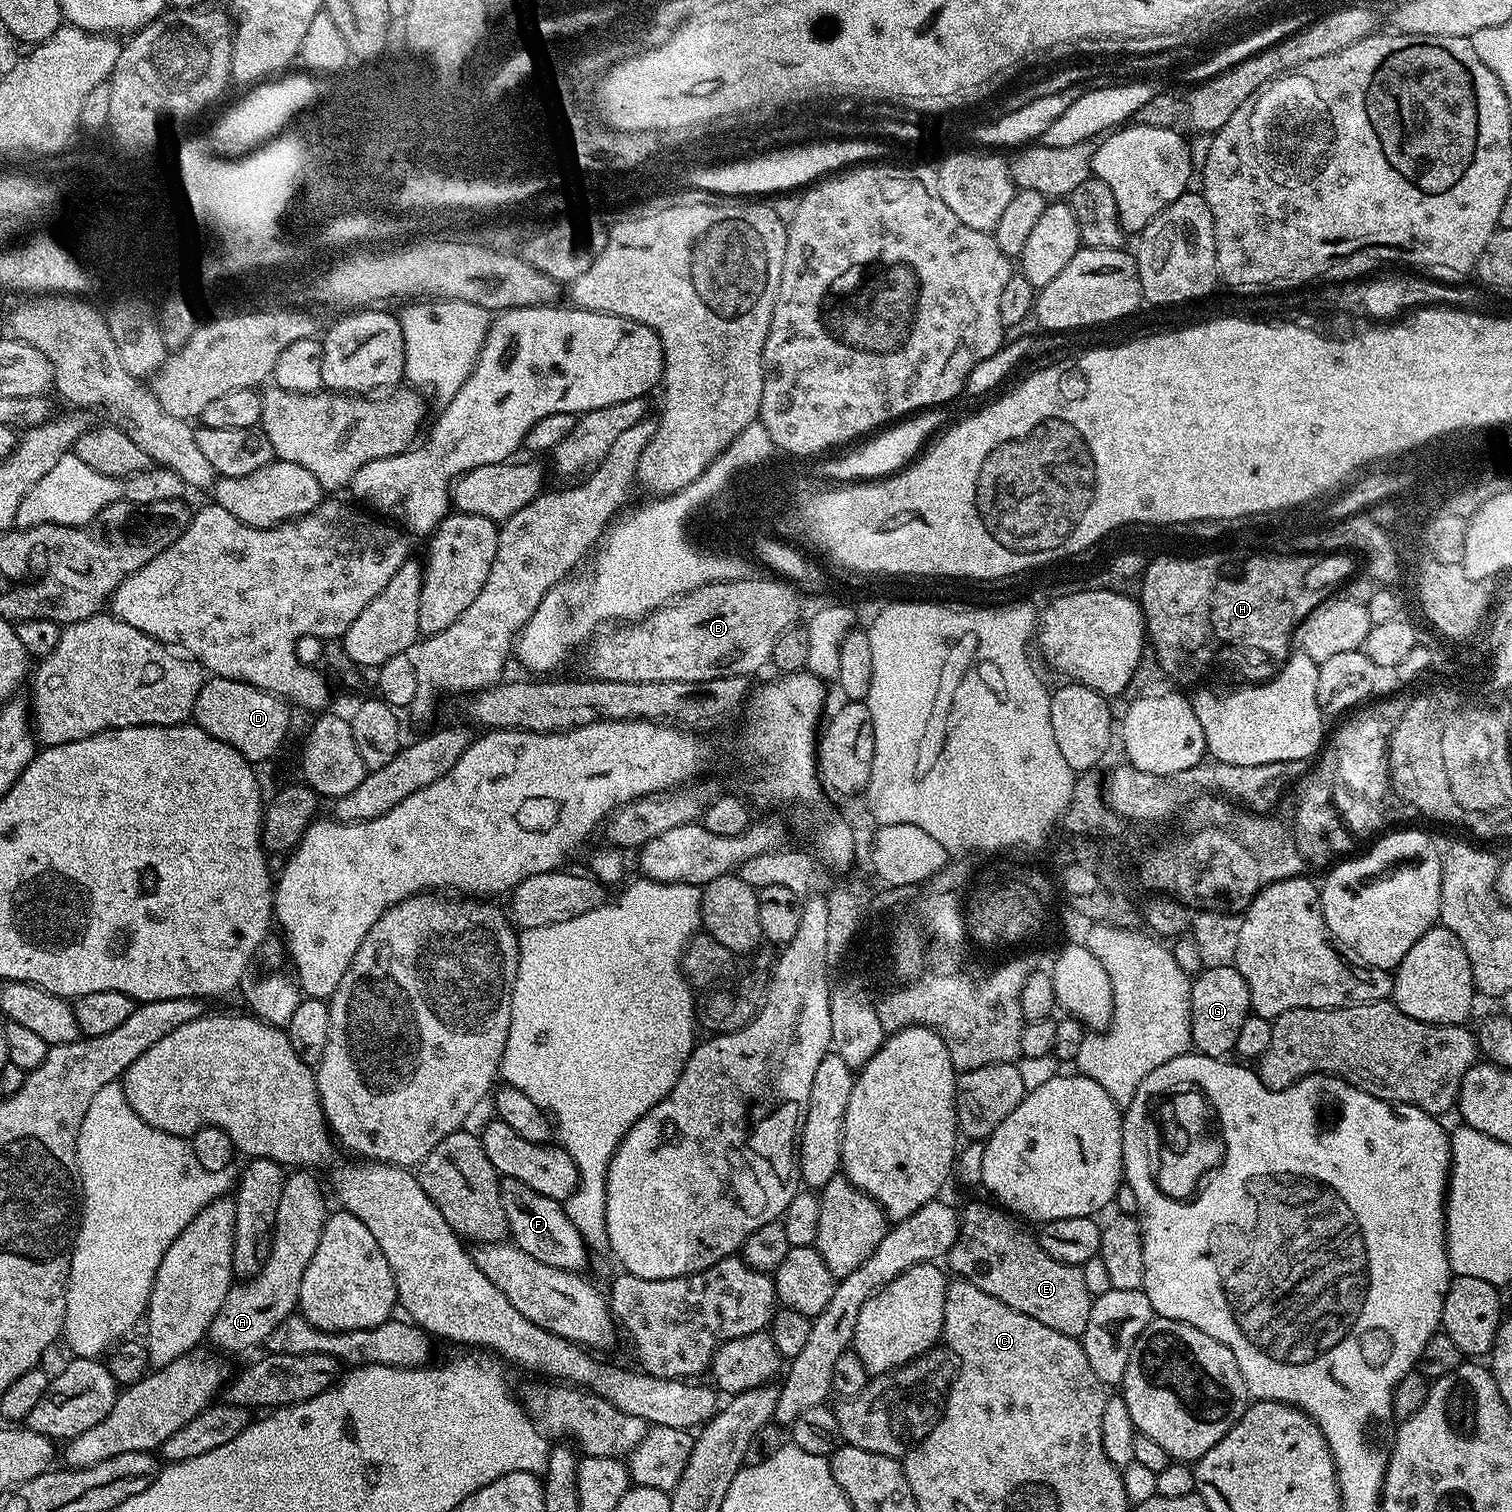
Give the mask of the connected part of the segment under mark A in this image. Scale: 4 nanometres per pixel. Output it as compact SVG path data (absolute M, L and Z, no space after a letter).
M296 1170L285 1175L282 1186L282 1198L278 1198L278 1210L272 1227L272 1248L268 1251L266 1262L256 1276L249 1276L233 1283L226 1294L226 1302L222 1302L218 1314L214 1314L214 1322L210 1329L210 1341L221 1353L244 1352L247 1348L256 1348L267 1341L268 1335L282 1321L297 1311L302 1290L302 1274L306 1274L306 1266L310 1258L314 1258L314 1250L318 1250L318 1238L322 1238L324 1221L328 1219L329 1209L324 1209L324 1196L320 1193L320 1184L313 1173L308 1170Z

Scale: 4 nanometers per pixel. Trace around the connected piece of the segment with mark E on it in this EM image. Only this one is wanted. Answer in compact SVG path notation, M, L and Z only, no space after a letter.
M976 1200L966 1205L964 1212L962 1208L960 1237L948 1251L947 1267L952 1267L959 1279L998 1298L998 1302L1006 1302L1006 1306L1038 1318L1042 1326L1050 1326L1058 1334L1083 1337L1094 1297L1086 1290L1082 1267L1050 1258L1040 1248L1037 1237L1033 1233L1031 1236L1013 1213L995 1203L987 1203Z

